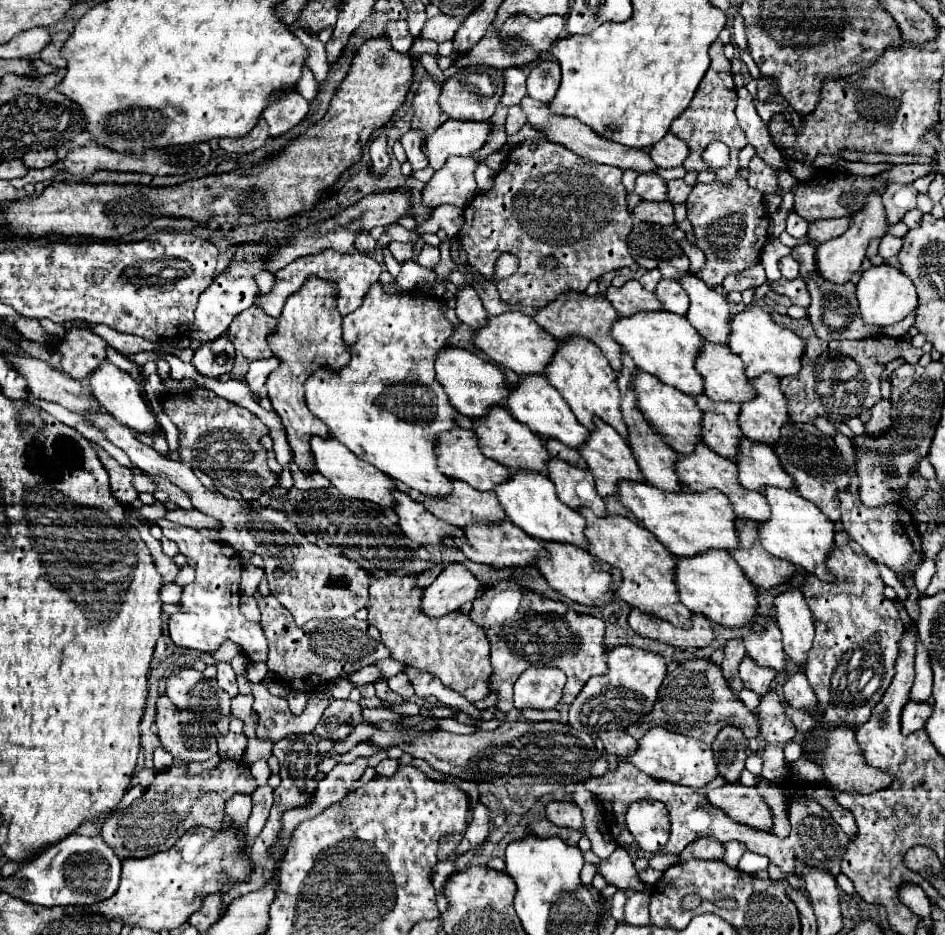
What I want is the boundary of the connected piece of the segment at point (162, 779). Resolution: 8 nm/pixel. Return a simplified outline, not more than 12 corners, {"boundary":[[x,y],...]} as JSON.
{"boundary":[[241,760],[200,776],[158,772],[100,830],[118,858],[224,826],[224,802],[252,794]]}

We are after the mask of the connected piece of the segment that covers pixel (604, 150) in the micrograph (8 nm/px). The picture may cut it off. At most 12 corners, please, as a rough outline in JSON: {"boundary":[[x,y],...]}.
{"boundary":[[522,98],[526,122],[600,164],[654,172],[648,154],[602,138],[550,104]]}

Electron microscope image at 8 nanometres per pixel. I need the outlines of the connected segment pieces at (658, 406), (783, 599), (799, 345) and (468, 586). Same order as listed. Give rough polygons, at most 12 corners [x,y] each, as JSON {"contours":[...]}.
{"contours":[[[638,370],[638,408],[680,454],[700,440],[690,394]],[[798,588],[774,598],[784,652],[806,660],[814,622]],[[760,304],[728,322],[746,376],[798,374],[804,342]],[[448,562],[422,610],[444,616],[476,598],[478,578]]]}

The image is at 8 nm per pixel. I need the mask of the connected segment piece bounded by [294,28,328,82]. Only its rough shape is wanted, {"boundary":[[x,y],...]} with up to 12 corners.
{"boundary":[[302,28],[294,30],[306,46],[308,68],[318,82],[328,72],[324,44],[310,38]]}

